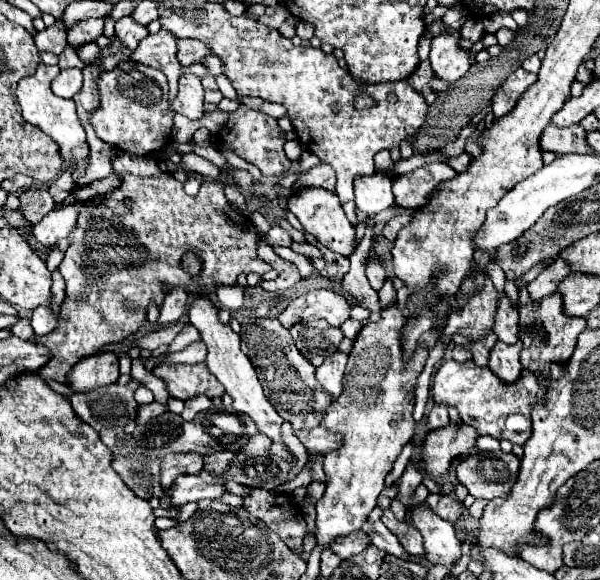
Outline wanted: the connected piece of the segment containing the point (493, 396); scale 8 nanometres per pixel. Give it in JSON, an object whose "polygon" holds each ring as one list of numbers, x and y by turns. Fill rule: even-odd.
{"polygon":[[453,359,445,361,439,371,435,373,433,379,433,401,435,405,447,405,447,407,457,407,461,419,465,425,471,425,479,435,491,435,495,439,507,439,515,445,523,445,531,436,531,409,535,403,541,403,545,397,545,387,537,383,539,379,529,373,523,371,521,381,515,381,511,385,503,385,489,367,477,367,473,361,465,361,465,363,457,363]]}

